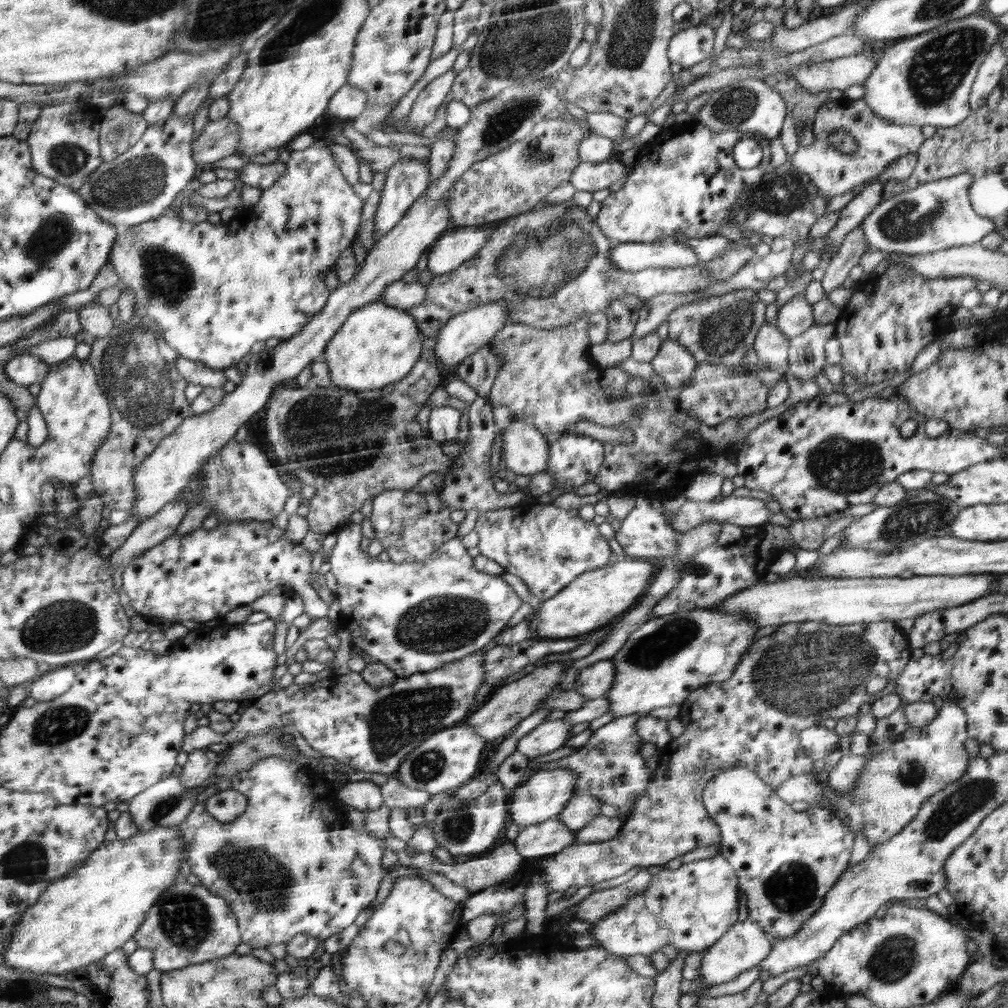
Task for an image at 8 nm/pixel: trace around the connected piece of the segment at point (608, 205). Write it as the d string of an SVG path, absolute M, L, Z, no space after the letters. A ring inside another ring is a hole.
M693 121L693 122L690 122L688 125L678 127L677 131L674 133L674 136L670 136L670 138L668 138L668 140L664 140L664 142L662 142L662 144L660 144L660 146L658 146L658 144L654 144L653 142L652 142L652 146L648 145L648 160L645 159L645 154L643 153L644 158L642 160L640 160L640 162L638 162L637 160L634 162L634 165L631 168L631 173L627 176L627 179L625 182L625 187L620 188L620 190L618 190L616 192L611 192L609 194L609 196L607 196L602 202L599 202L601 204L601 209L600 209L600 212L598 213L595 224L600 228L600 232L607 238L607 241L610 243L611 248L614 248L617 244L625 243L625 242L652 242L652 241L658 240L658 238L662 238L662 236L674 236L675 237L678 233L680 233L681 235L684 235L685 237L694 237L694 238L704 238L704 237L709 237L712 235L717 235L718 230L720 230L720 227L724 226L724 224L728 224L729 208L733 207L736 204L737 198L740 196L741 190L745 187L745 184L758 182L762 178L762 175L764 175L765 172L771 168L770 167L769 143L770 143L770 140L767 139L765 136L762 136L758 132L752 132L752 131L744 131L744 132L724 131L724 132L720 132L720 131L711 129L709 126L702 125L702 124L700 124L700 122L697 122L697 121ZM745 137L750 137L752 139L756 138L756 140L758 141L758 144L760 144L760 146L762 147L762 150L763 150L762 160L760 161L760 164L758 164L758 166L755 166L754 168L745 168L745 169L738 168L738 166L736 166L736 163L734 162L734 159L733 159L734 145L738 141L740 141L742 138L745 138ZM711 160L714 160L714 168L716 168L716 174L712 174L712 176L708 176L708 174L706 174L706 168L708 168L708 166L710 166L709 162Z

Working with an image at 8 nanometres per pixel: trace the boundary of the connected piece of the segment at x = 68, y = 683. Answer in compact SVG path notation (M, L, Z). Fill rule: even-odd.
M70 666L49 670L44 676L37 677L36 682L30 686L30 696L38 702L48 702L52 698L62 696L61 694L71 688L74 681L75 673Z

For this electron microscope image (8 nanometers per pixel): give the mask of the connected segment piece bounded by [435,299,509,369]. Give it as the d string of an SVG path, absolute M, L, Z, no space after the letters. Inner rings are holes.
M504 299L453 316L437 334L435 355L443 365L455 369L463 358L478 352L484 345L488 345L497 331L508 324L507 302Z

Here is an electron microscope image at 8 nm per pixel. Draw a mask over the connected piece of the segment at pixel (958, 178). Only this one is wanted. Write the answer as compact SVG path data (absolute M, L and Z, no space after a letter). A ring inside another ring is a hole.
M957 174L921 184L883 200L858 226L865 236L868 250L889 254L926 254L953 246L976 244L994 232L994 220L978 216L971 207L969 186L973 176Z

